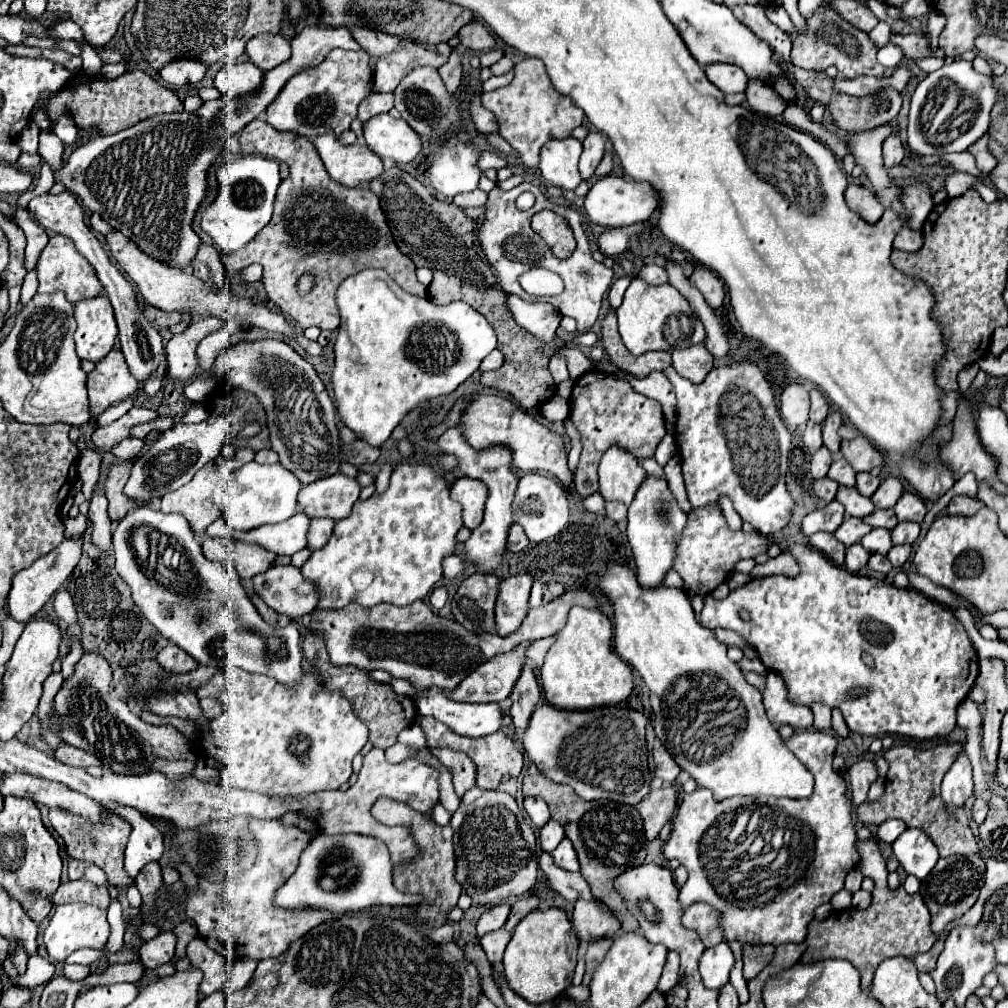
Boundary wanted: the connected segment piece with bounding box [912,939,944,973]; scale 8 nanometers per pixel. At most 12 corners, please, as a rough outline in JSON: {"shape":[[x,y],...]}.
{"shape":[[938,939],[928,953],[916,955],[912,961],[918,971],[930,973],[944,941]]}

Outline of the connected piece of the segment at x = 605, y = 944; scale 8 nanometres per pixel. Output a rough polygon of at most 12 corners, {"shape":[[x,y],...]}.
{"shape":[[614,939],[594,941],[586,949],[584,985],[590,983],[594,967],[602,963]]}

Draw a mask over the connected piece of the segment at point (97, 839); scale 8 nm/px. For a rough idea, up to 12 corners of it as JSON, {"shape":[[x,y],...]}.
{"shape":[[50,809],[70,857],[98,865],[114,887],[124,871],[130,823],[92,825]]}

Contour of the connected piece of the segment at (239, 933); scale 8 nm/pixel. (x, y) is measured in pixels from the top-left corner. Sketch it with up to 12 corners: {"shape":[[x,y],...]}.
{"shape":[[252,819],[254,869],[186,893],[208,945],[216,933],[262,961],[328,919],[276,909],[272,893],[310,843],[278,819]]}

